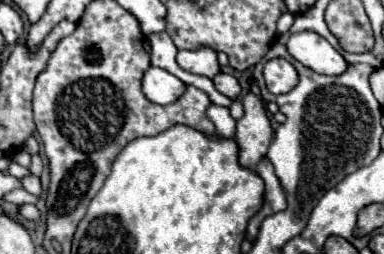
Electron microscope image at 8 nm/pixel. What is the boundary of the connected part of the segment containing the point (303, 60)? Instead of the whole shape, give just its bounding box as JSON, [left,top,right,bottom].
[288,32,350,76]

